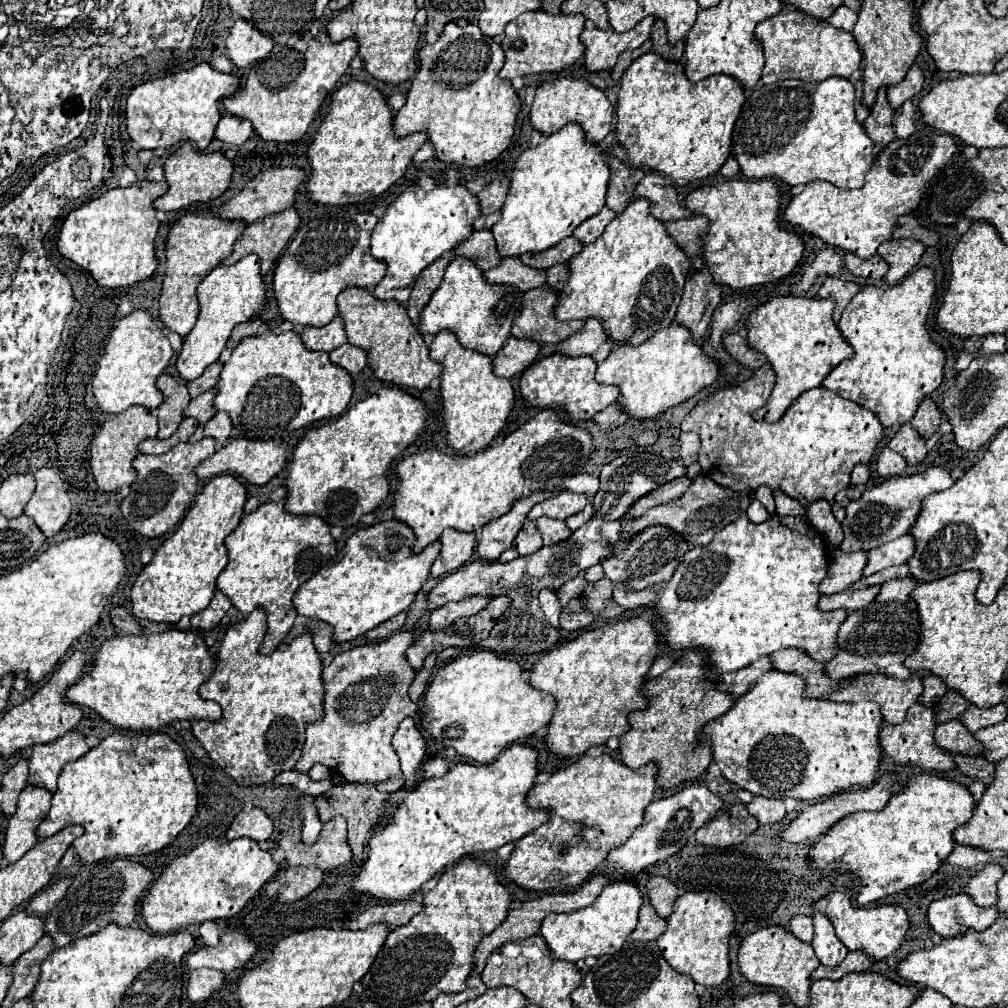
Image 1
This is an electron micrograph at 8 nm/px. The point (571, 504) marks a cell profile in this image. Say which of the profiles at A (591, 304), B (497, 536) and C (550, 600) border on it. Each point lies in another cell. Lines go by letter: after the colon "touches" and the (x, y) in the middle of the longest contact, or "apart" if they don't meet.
A: apart
B: touches (537, 503)
C: apart

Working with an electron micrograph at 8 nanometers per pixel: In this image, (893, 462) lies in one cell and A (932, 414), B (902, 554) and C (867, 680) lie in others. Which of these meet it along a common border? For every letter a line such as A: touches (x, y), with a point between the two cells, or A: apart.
A: apart
B: apart
C: apart

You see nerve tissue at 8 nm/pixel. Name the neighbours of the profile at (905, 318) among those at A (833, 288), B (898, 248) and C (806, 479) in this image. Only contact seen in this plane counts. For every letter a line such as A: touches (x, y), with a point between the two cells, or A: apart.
A: touches (847, 305)
B: touches (903, 278)
C: touches (856, 402)

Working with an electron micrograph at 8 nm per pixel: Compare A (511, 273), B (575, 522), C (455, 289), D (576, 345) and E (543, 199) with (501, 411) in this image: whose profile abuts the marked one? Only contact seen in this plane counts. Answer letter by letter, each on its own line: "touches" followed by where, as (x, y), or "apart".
A: apart
B: apart
C: touches (461, 342)
D: apart
E: apart

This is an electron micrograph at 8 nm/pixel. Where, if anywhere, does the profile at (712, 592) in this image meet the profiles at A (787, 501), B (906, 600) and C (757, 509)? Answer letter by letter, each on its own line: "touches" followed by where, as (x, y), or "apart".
A: touches (791, 515)
B: touches (837, 638)
C: touches (754, 521)

